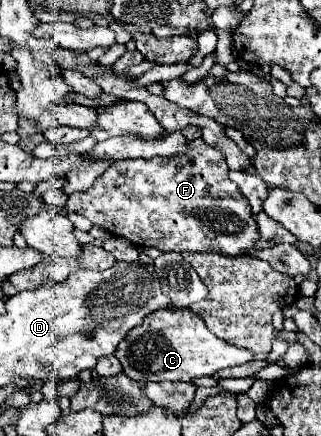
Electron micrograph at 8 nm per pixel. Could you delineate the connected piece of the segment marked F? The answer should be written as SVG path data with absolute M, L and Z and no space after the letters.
M201 139L187 141L187 151L173 157L153 159L123 159L113 163L91 189L73 193L65 209L87 217L93 225L109 231L111 235L125 237L137 247L155 247L159 251L215 251L237 257L255 249L259 241L257 221L245 201L245 195L229 181L229 167L225 155Z

